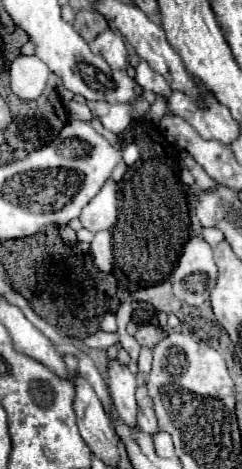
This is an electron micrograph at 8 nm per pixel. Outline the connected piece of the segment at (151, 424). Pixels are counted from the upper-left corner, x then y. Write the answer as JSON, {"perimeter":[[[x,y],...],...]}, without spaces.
{"perimeter":[[[139,385],[137,387],[137,405],[139,405],[139,413],[137,413],[137,425],[145,431],[145,433],[155,433],[157,427],[157,417],[153,411],[153,403],[147,395],[147,387]]]}

